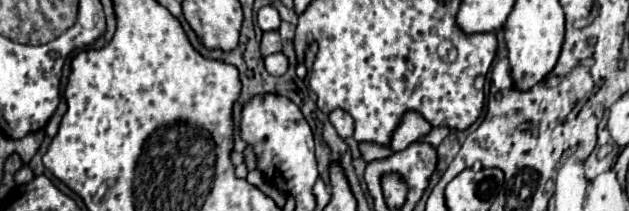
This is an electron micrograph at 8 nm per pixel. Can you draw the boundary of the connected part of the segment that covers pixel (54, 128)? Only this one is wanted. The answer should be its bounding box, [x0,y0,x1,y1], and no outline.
[44,97,67,138]

